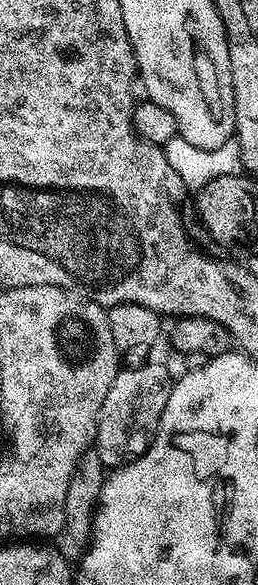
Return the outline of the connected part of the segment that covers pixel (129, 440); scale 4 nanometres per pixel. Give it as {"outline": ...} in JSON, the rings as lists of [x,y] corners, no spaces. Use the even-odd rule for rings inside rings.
{"outline":[[[148,363],[120,368],[119,374],[113,379],[113,387],[109,387],[109,395],[105,395],[105,403],[101,403],[93,446],[93,452],[101,459],[104,467],[114,471],[128,465],[150,447],[161,423],[165,403],[169,403],[172,384],[173,377],[167,374],[163,365]]]}

